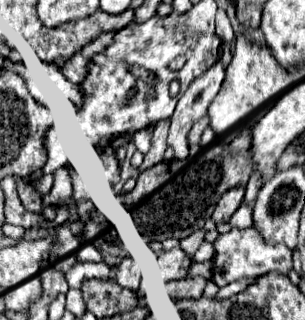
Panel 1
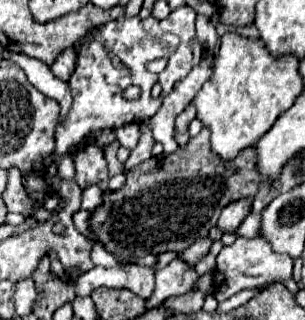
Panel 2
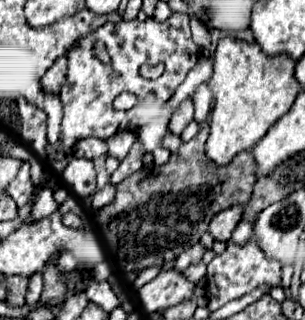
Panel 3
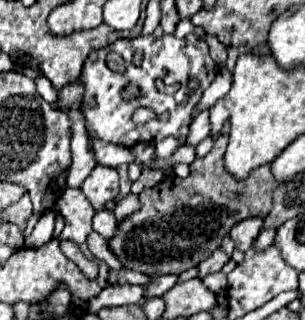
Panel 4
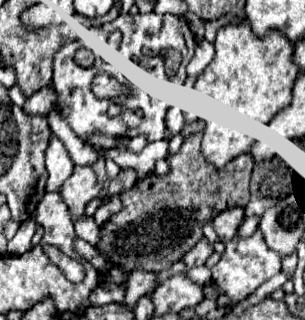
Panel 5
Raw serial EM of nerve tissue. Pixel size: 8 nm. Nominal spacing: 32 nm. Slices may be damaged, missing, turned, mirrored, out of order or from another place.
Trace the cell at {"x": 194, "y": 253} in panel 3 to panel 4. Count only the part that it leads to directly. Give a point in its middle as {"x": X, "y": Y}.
{"x": 213, "y": 263}

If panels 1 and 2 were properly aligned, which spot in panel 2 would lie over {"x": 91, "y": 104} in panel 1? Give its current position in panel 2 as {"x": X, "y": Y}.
{"x": 76, "y": 100}

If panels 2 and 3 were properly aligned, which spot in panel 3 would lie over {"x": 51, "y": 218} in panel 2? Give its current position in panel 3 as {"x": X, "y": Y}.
{"x": 61, "y": 208}

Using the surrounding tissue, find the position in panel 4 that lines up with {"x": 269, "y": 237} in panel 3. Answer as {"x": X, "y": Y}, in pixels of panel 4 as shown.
{"x": 288, "y": 249}

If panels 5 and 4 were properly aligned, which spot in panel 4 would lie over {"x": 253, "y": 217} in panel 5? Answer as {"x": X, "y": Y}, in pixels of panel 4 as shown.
{"x": 273, "y": 227}

